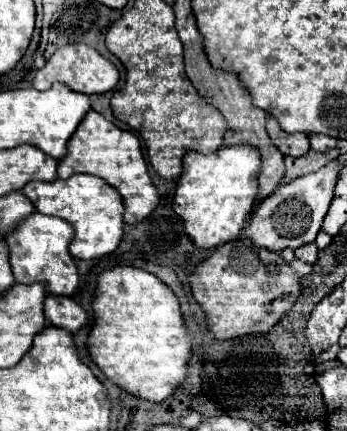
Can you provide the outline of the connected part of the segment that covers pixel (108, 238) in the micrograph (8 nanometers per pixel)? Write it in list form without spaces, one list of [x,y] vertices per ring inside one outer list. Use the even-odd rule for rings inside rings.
[[[71,176],[69,180],[57,178],[53,182],[29,182],[21,192],[35,204],[37,212],[59,216],[73,224],[75,238],[69,246],[69,252],[75,258],[101,258],[111,254],[123,240],[123,198],[103,178]]]

